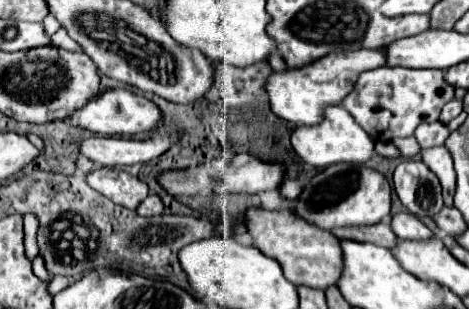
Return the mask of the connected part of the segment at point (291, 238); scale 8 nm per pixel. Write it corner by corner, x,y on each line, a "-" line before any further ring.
249,209
247,227
253,235
253,245
259,247
267,257
279,261
285,277
293,285
305,285
313,289
329,289
339,283
343,273
343,251
341,241
323,229
313,229
307,221
299,221
291,209
287,211
267,211
267,209

